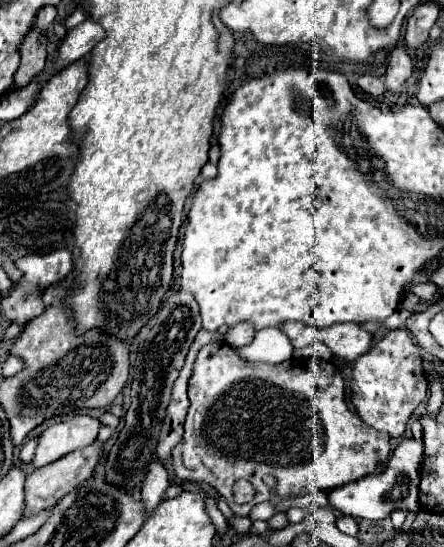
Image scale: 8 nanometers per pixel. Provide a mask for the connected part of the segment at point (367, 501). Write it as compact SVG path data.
M403 440L393 450L393 456L387 464L387 470L379 476L365 476L357 482L345 484L343 488L337 488L329 494L329 504L347 514L347 516L359 516L369 520L381 520L391 514L395 508L405 508L411 512L419 512L419 480L421 480L421 460L423 458L423 446L403 446Z

